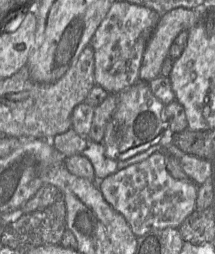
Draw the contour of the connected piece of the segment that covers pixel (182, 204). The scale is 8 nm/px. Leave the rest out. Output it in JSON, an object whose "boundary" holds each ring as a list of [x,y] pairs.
{"boundary":[[[157,151],[141,162],[120,169],[97,184],[105,200],[126,219],[137,237],[151,230],[179,228],[196,210],[199,185],[173,178],[166,168],[163,151]]]}

